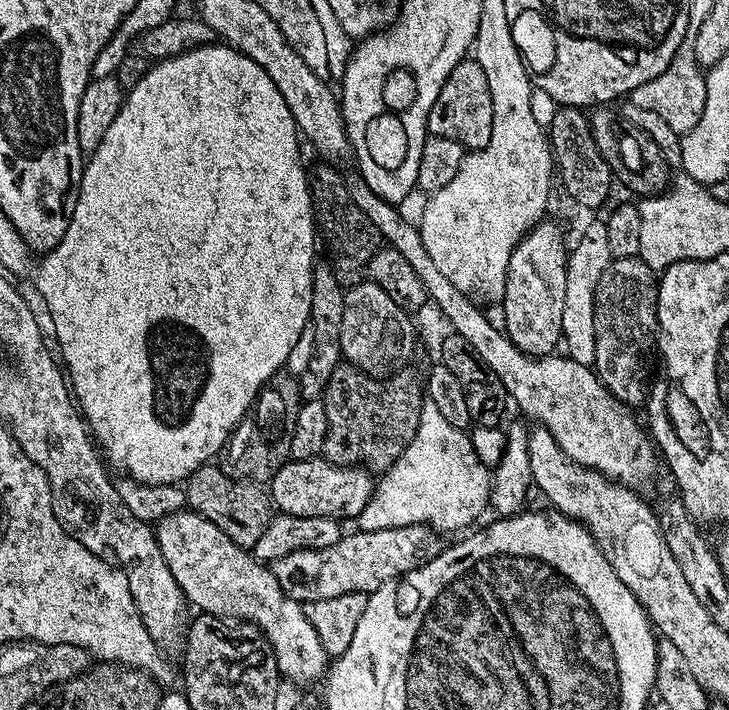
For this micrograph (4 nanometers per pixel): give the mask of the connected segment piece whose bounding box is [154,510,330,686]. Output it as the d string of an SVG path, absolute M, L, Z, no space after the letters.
M185 510L175 512L169 516L163 516L154 525L156 541L162 550L162 558L166 558L166 566L170 566L170 574L178 582L178 586L184 591L184 599L192 604L203 615L227 618L232 622L243 622L251 626L259 635L267 640L268 645L274 650L274 658L278 662L278 670L285 681L291 681L299 686L312 686L325 675L330 664L328 651L322 646L322 638L318 638L318 630L306 618L304 604L299 600L290 598L282 586L278 586L278 580L274 578L271 567L261 562L252 555L247 548L240 548L214 522L198 512Z

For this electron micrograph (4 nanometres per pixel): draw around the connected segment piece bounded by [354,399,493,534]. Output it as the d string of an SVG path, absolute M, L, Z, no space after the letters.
M425 399L422 414L418 418L418 430L410 446L406 446L394 466L379 477L378 483L373 487L370 502L361 510L359 516L355 517L355 527L362 532L373 532L415 524L427 526L440 534L456 532L459 528L474 523L483 514L484 508L486 510L489 507L492 475L490 469L479 460L469 433L463 428L450 426L450 422L442 418L438 406Z

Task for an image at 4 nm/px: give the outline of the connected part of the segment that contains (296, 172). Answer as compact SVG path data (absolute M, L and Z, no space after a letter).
M211 42L161 59L147 69L136 86L127 89L124 104L106 134L102 134L98 150L87 157L74 214L62 242L39 257L36 292L48 307L56 340L60 343L58 356L66 369L66 379L80 414L103 459L113 469L121 468L125 477L138 484L179 485L216 458L212 456L219 452L221 455L237 424L256 403L261 386L287 365L294 342L298 342L302 330L309 327L318 229L312 215L306 164L304 168L300 161L300 144L296 119L290 106L286 106L282 90L278 90L274 78L244 52L223 42Z

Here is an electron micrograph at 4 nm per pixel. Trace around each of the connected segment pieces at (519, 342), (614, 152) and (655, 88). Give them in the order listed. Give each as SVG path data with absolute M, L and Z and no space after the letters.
M545 218L522 237L514 254L510 254L502 301L502 328L515 348L529 358L551 356L561 347L568 253L569 249L566 244L564 248L564 236L560 233L559 226L551 218Z
M600 106L590 116L594 142L602 158L606 158L613 177L619 183L621 180L636 198L660 195L670 183L670 166L662 150L658 150L658 142L650 139L638 126L623 119L619 111L612 110L611 107Z
M689 30L682 38L682 46L678 46L670 66L666 66L666 70L662 70L658 78L642 82L642 86L638 86L630 94L631 104L658 114L658 118L663 118L670 125L670 130L681 134L694 130L694 126L702 118L703 107L706 104L706 72L696 57L695 41L695 31Z

